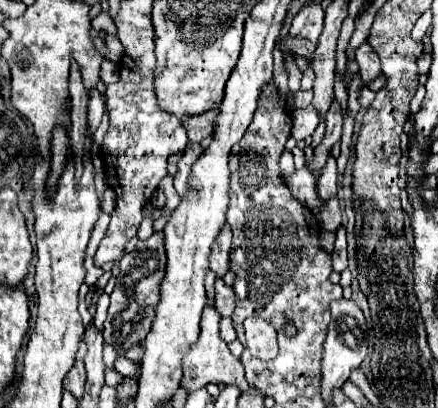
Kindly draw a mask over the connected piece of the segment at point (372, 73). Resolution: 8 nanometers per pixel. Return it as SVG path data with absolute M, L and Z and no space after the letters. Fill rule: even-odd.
M365 41L361 47L357 47L357 51L355 51L355 59L357 59L357 65L359 65L361 87L369 85L373 79L377 79L377 77L381 75L379 55L373 53L373 47L369 47L367 41Z

